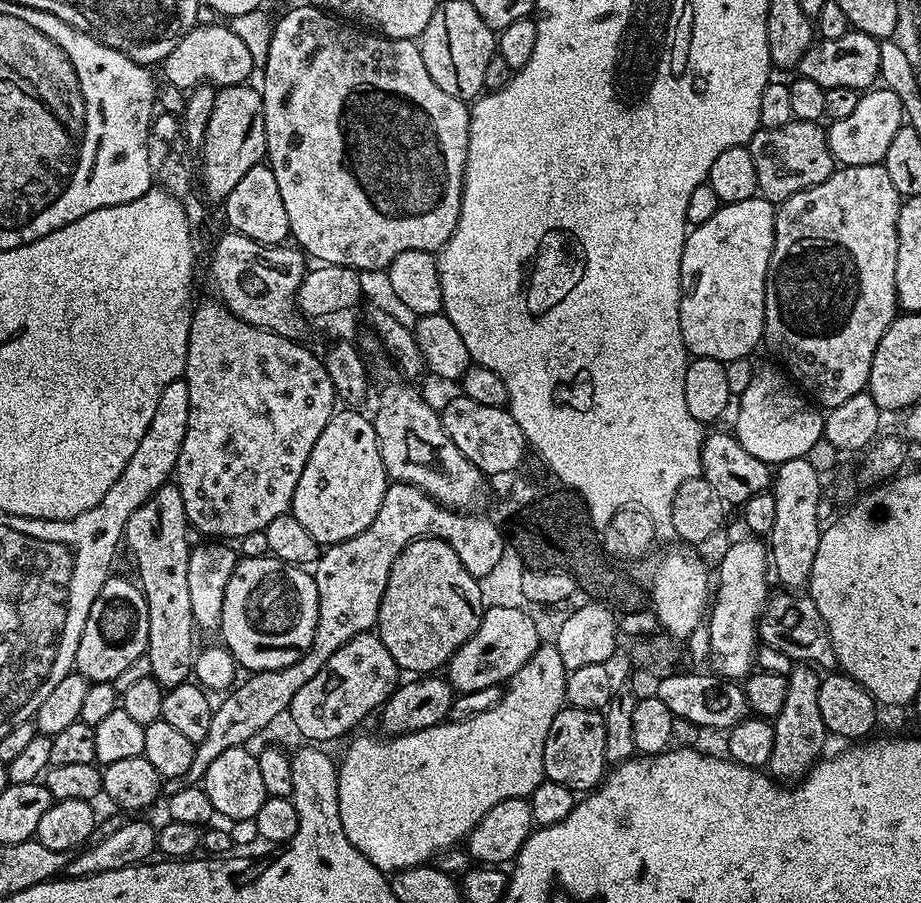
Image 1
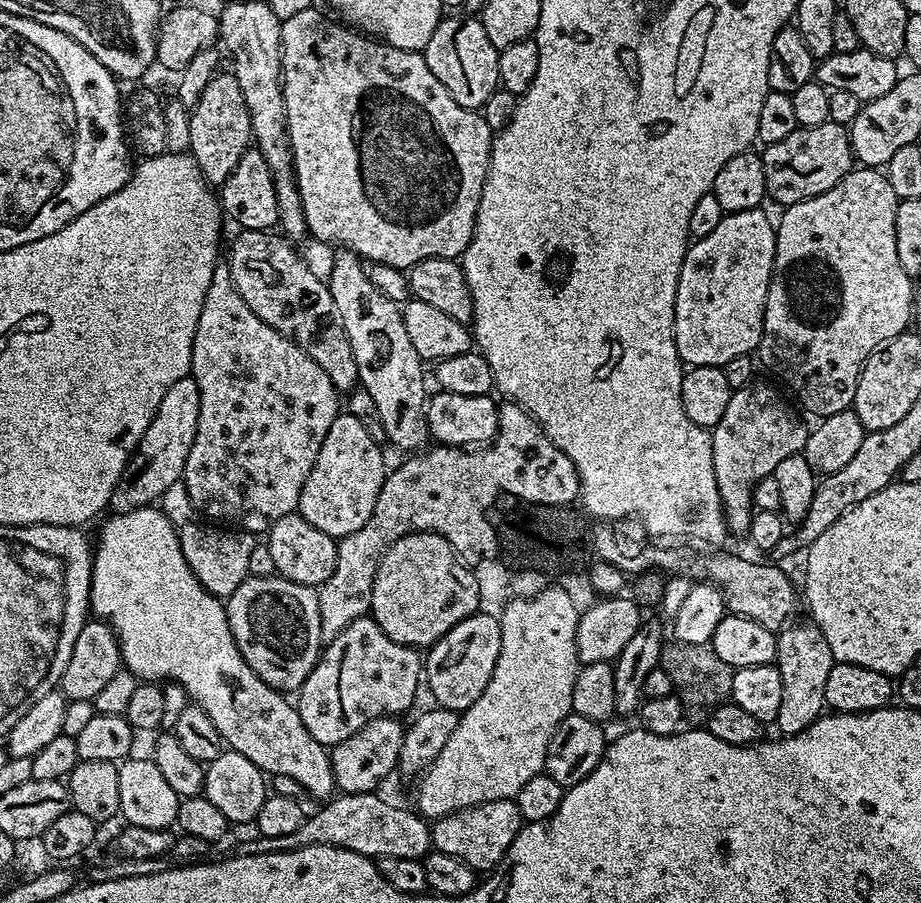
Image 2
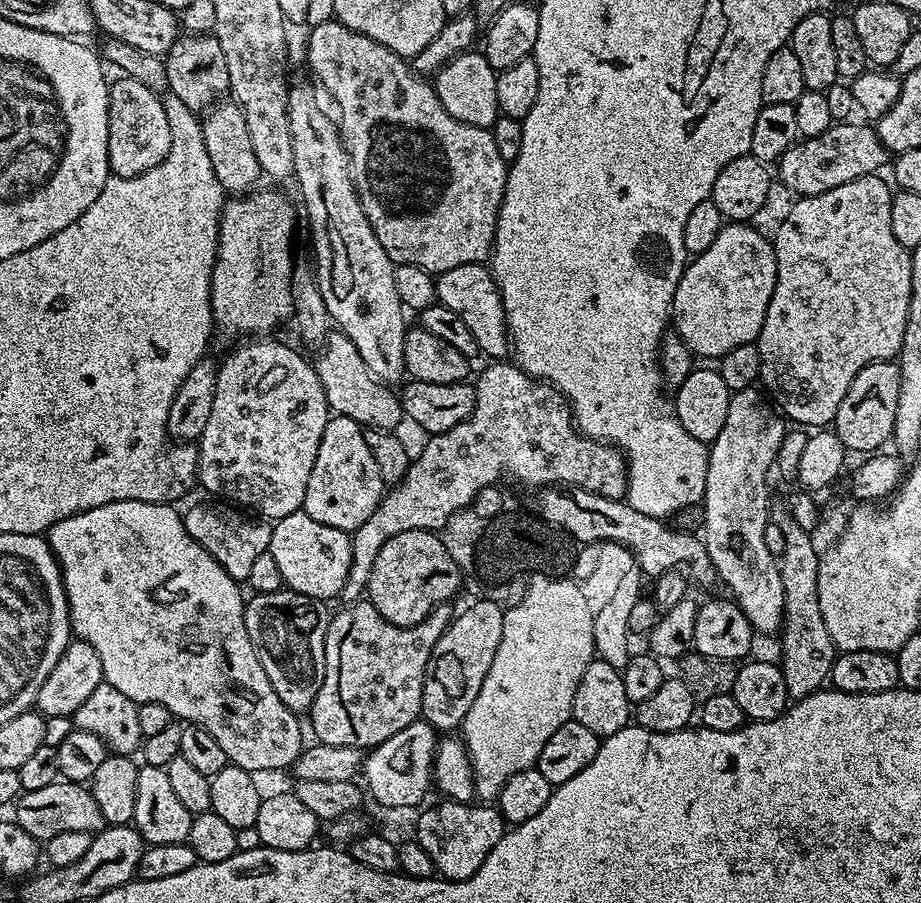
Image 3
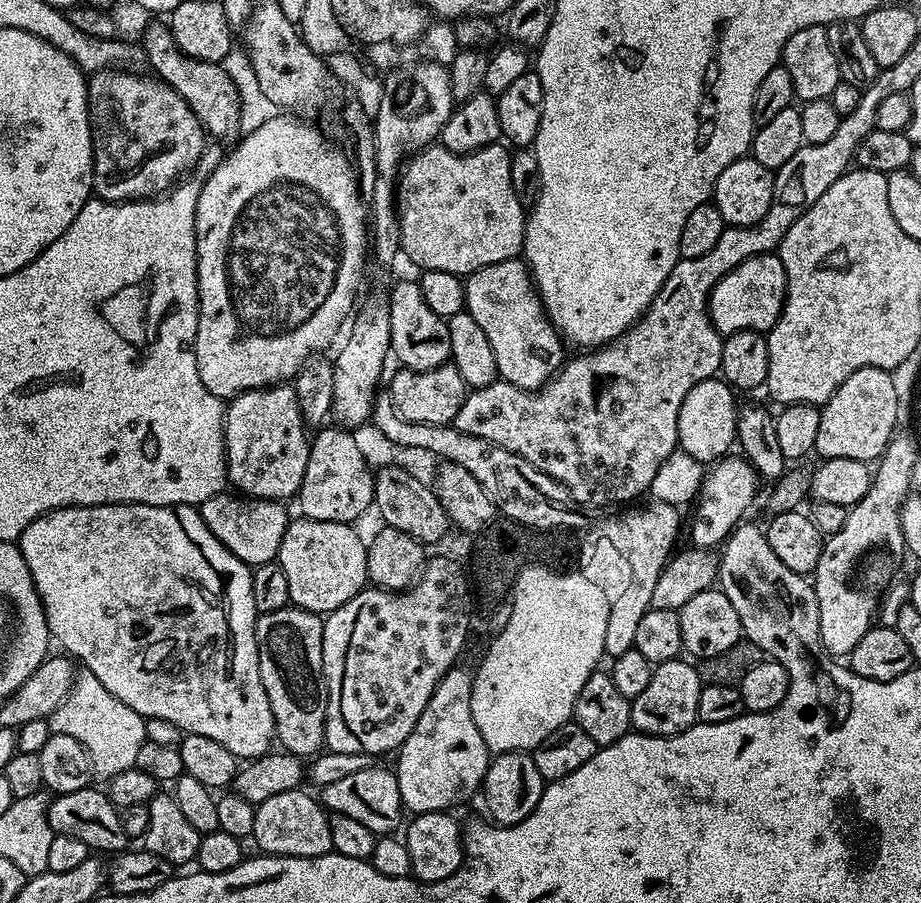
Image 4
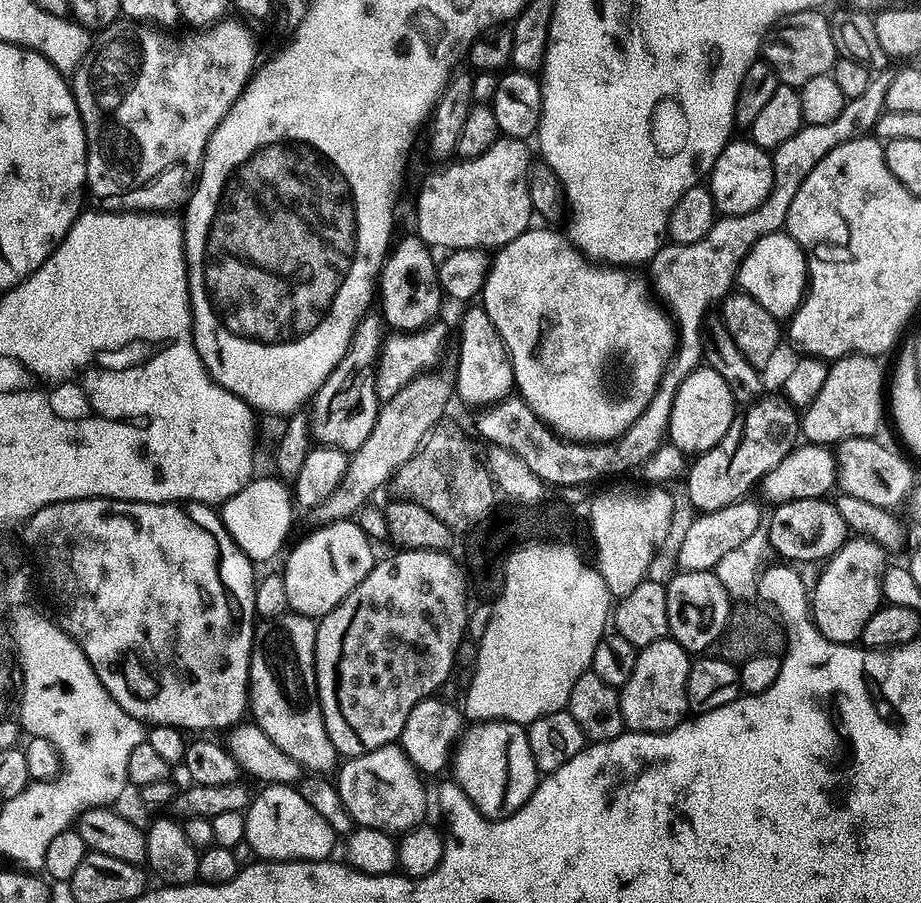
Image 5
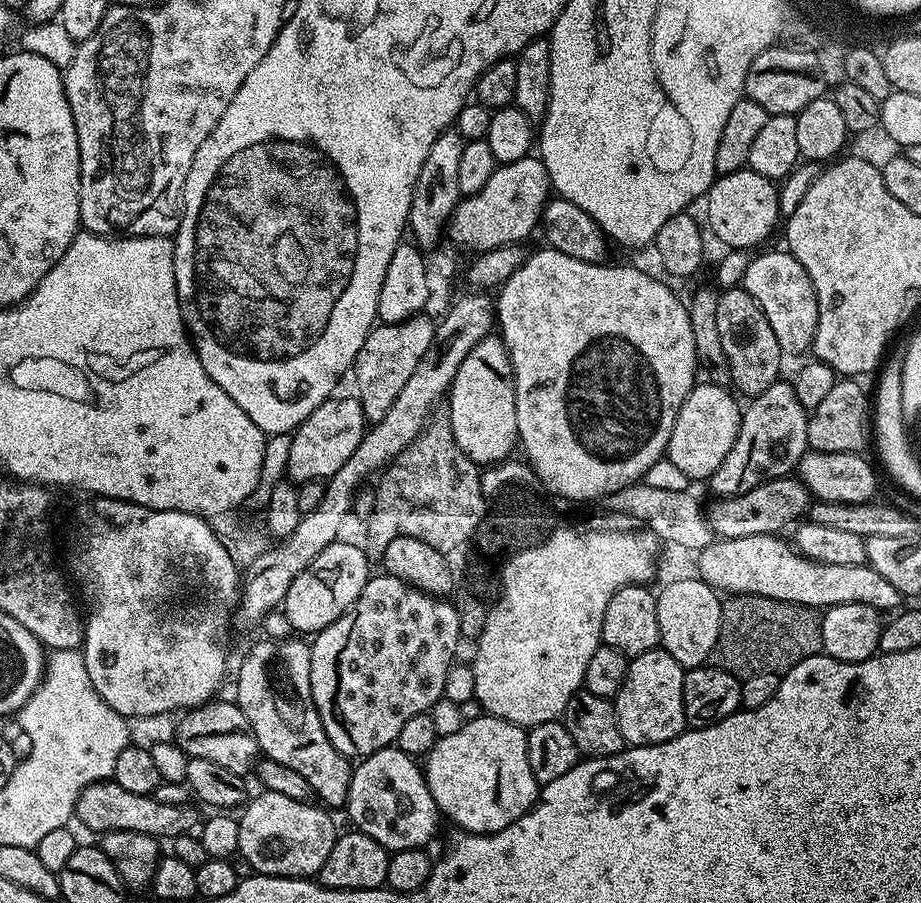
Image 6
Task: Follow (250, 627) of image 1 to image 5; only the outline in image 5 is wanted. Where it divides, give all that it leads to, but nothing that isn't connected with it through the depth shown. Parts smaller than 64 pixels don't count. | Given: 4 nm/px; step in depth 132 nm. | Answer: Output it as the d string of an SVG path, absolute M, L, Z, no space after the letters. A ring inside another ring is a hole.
M295 614L257 623L256 637L252 639L248 699L251 719L282 754L290 754L301 769L328 774L337 767L338 753L334 742L330 742L316 689L316 625L313 617Z

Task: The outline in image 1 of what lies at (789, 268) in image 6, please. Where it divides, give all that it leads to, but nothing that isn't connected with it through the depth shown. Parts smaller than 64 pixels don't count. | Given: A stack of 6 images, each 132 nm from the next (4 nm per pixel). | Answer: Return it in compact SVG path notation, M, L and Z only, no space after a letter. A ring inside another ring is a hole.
M753 198L746 202L721 204L718 214L714 218L706 218L706 222L695 225L684 238L682 250L682 266L680 267L680 329L682 342L693 357L714 358L715 360L737 360L743 356L751 357L756 347L761 347L764 338L764 301L766 293L764 287L768 281L768 263L776 247L776 208L773 201L763 198Z

